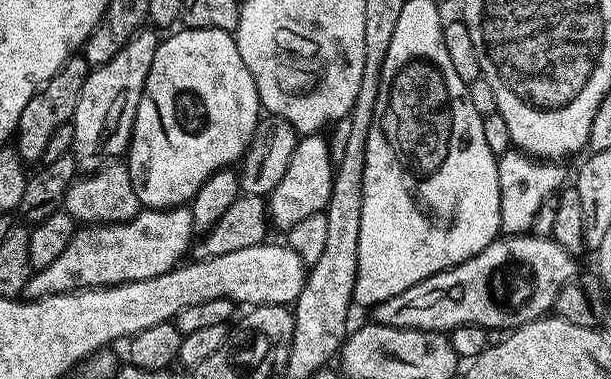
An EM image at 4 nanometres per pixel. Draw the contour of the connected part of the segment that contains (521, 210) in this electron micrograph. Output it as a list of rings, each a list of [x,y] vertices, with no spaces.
[[[509,148],[497,155],[500,180],[500,220],[507,235],[524,234],[535,229],[534,221],[546,201],[563,189],[566,170],[561,161],[535,158],[517,148]]]

